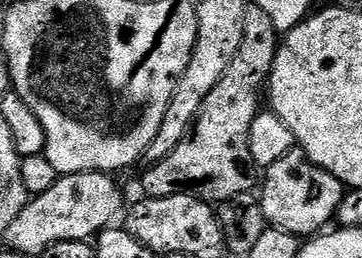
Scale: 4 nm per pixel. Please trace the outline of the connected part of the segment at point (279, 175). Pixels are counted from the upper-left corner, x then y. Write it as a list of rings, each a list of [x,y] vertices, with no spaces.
[[[297,147],[284,155],[280,163],[265,170],[264,177],[266,182],[262,185],[260,204],[267,226],[293,233],[299,239],[309,238],[325,230],[325,225],[335,220],[338,207],[344,200],[342,182],[331,173],[325,173],[319,165],[313,165],[306,160],[305,153]]]

